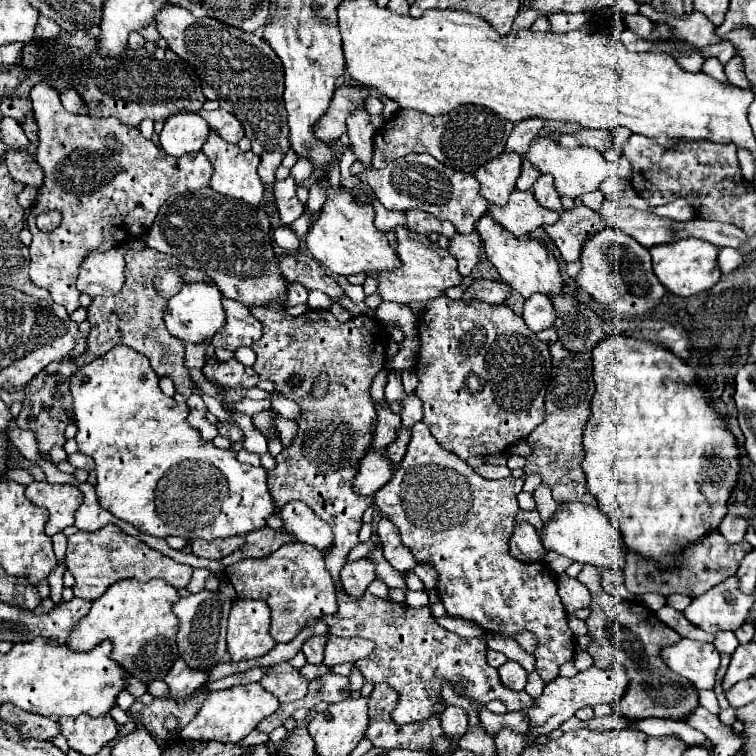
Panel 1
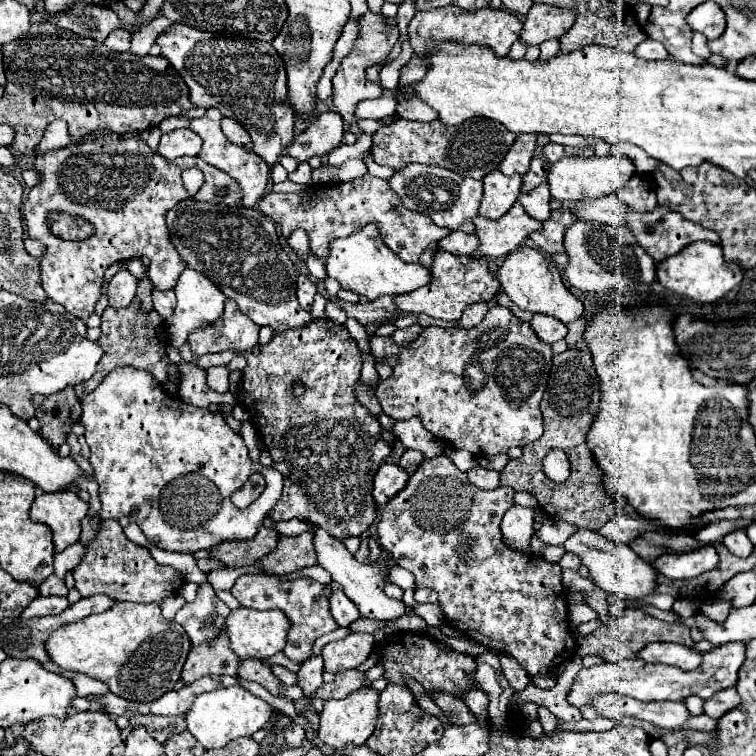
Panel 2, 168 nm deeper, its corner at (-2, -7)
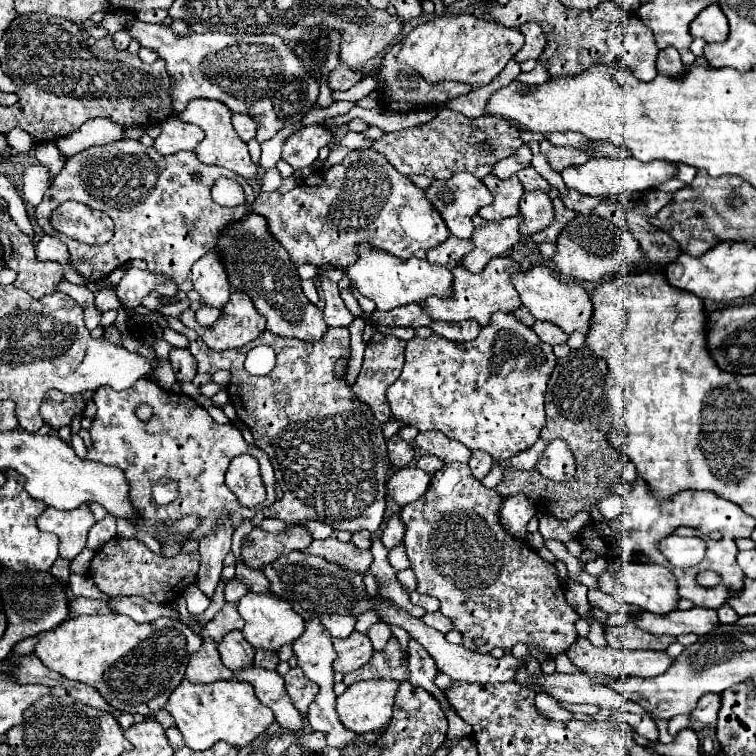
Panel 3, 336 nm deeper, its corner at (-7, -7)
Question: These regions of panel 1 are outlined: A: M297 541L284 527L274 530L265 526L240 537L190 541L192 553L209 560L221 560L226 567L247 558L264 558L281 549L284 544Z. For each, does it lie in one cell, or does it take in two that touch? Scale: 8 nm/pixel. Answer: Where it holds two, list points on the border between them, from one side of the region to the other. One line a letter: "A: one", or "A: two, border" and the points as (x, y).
A: two, border (244, 535), (244, 544), (221, 560)

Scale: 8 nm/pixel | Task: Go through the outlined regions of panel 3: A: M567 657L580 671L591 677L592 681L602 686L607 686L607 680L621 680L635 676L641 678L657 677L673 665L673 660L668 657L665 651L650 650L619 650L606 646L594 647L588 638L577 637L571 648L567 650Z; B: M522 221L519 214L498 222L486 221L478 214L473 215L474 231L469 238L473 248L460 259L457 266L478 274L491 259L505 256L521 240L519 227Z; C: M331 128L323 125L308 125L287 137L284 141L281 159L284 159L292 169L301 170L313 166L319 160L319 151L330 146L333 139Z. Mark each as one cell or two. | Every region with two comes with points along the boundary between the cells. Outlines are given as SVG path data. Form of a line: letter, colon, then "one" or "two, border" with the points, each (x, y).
A: one
B: one
C: one

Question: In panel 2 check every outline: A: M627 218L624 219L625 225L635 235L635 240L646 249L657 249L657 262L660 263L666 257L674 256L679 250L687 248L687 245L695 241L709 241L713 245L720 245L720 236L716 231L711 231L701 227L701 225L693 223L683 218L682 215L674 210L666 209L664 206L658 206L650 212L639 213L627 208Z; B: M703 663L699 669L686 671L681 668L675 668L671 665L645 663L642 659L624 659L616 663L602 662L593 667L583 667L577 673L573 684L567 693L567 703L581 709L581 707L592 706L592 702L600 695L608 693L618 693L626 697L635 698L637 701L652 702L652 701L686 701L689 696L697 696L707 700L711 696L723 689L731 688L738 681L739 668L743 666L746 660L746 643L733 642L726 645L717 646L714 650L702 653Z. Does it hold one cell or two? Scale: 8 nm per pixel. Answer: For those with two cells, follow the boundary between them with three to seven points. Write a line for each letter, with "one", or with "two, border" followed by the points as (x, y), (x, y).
A: one
B: one

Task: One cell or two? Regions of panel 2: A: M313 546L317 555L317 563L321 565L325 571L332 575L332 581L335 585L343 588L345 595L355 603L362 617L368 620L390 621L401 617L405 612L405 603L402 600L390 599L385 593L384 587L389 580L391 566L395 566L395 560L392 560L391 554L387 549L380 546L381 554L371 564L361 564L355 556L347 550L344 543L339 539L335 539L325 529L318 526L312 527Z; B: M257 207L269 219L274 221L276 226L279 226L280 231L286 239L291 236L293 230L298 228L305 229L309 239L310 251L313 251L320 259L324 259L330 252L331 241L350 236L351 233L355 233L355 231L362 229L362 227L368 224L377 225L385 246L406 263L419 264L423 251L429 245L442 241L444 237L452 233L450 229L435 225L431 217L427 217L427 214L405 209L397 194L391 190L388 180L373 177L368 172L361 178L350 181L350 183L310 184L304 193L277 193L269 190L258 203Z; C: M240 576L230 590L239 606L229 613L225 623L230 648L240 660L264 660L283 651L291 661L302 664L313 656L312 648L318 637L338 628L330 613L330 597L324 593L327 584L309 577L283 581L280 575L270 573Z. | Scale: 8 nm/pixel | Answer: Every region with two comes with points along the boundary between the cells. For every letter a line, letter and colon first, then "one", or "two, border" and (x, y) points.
A: one
B: one
C: two, border (239, 605), (259, 609), (277, 607), (284, 614), (289, 626), (282, 650)

